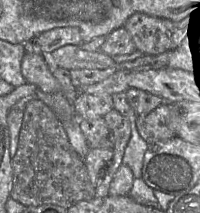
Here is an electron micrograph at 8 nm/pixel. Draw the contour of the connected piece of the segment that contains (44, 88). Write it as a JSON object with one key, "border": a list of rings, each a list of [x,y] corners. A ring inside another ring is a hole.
{"border":[[[25,53],[21,72],[26,83],[36,85],[41,94],[62,93],[61,85],[50,71],[43,54]]]}

